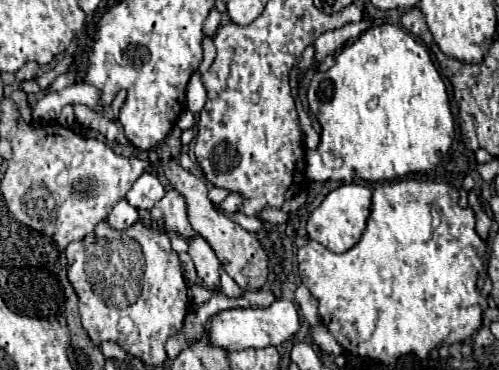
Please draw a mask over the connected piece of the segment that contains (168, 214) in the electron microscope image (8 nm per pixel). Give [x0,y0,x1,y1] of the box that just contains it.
[152,190,196,238]

